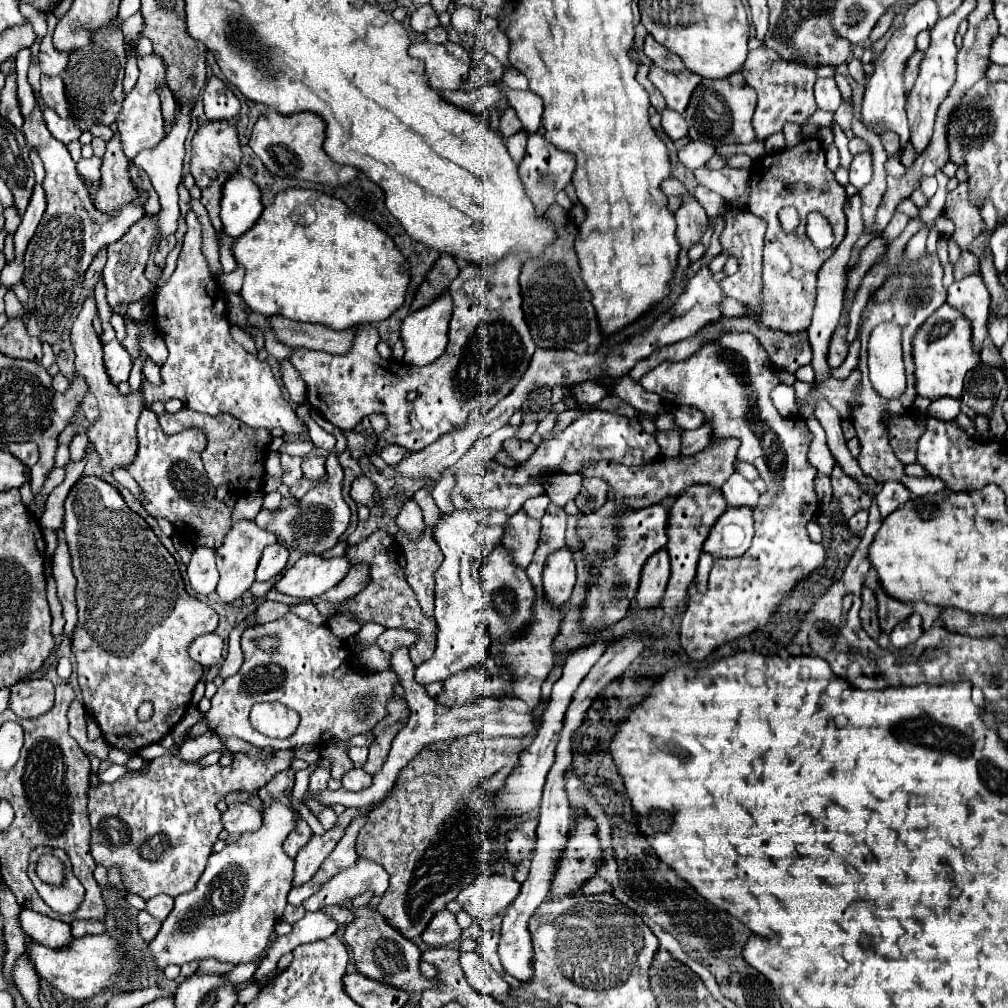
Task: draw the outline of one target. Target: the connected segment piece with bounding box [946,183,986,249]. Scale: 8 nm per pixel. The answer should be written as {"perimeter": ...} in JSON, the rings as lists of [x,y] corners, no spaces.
{"perimeter":[[[960,183],[954,191],[948,193],[946,217],[954,221],[956,229],[950,235],[950,241],[956,241],[960,249],[966,249],[974,237],[986,231],[986,223],[980,217],[980,209],[974,209],[968,201],[968,185]]]}

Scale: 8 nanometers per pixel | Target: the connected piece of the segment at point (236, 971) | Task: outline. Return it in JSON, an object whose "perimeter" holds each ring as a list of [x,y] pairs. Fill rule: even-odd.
{"perimeter":[[[246,963],[246,965],[240,965],[240,967],[234,967],[232,971],[228,971],[224,977],[232,983],[232,985],[238,985],[238,983],[244,983],[248,981],[256,971],[256,963]]]}

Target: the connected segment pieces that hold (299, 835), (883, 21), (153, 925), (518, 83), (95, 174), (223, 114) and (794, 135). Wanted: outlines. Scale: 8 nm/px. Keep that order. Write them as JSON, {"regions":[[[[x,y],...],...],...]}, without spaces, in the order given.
{"regions":[[[[296,815],[296,827],[294,827],[294,831],[290,831],[288,839],[284,841],[284,851],[294,859],[298,849],[304,847],[310,841],[310,837],[312,837],[312,831],[310,831],[308,823],[300,815]]],[[[890,9],[887,13],[885,13],[880,19],[878,19],[878,23],[876,23],[876,27],[872,29],[872,33],[870,33],[870,39],[872,41],[878,41],[888,29],[890,29],[890,25],[892,25],[892,21],[894,19],[894,11]]],[[[146,909],[138,913],[138,929],[140,929],[140,935],[142,935],[146,941],[152,941],[152,939],[156,937],[160,925],[162,925],[162,921],[156,919],[156,917],[152,917]]],[[[506,69],[504,71],[504,83],[510,89],[528,89],[528,81],[524,79],[524,75],[520,75],[520,71],[516,69]]],[[[92,156],[91,158],[81,158],[76,163],[76,169],[84,178],[96,182],[99,181],[101,177],[101,165],[102,159]]],[[[218,77],[208,79],[204,93],[202,93],[202,99],[204,99],[206,117],[210,121],[228,121],[240,113],[238,97]]],[[[786,123],[784,137],[786,137],[786,147],[794,147],[802,139],[802,127],[796,123]]]]}

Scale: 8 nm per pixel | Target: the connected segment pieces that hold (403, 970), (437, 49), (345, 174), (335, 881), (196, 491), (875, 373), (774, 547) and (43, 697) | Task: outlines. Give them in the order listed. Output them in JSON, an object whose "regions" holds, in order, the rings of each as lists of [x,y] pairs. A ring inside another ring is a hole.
{"regions":[[[[364,905],[354,909],[354,921],[346,925],[344,933],[346,943],[354,951],[354,961],[358,967],[358,973],[372,977],[376,981],[406,989],[406,991],[426,991],[426,989],[436,989],[440,987],[440,979],[426,979],[420,971],[420,949],[414,941],[406,939],[396,931],[382,913],[378,913],[376,907]]],[[[412,43],[408,55],[424,61],[428,85],[436,91],[460,89],[468,79],[468,71],[472,65],[472,57],[468,55],[468,51],[456,43]]],[[[268,109],[254,125],[250,147],[252,151],[262,159],[266,169],[280,177],[296,177],[306,179],[312,183],[322,185],[346,185],[350,183],[358,169],[342,163],[334,163],[328,153],[324,151],[324,139],[326,139],[326,123],[320,115],[314,115],[310,111],[300,111],[294,115],[280,115],[274,109]]],[[[360,857],[356,867],[348,867],[334,875],[302,905],[306,911],[318,911],[324,905],[344,905],[346,899],[352,899],[366,889],[374,891],[374,895],[382,895],[388,889],[388,873],[378,863]]],[[[154,411],[140,413],[138,419],[138,453],[134,461],[126,467],[126,471],[136,479],[144,495],[144,509],[152,517],[168,519],[176,529],[184,529],[184,539],[187,533],[195,546],[218,549],[224,543],[226,533],[232,527],[230,513],[224,503],[216,501],[216,489],[206,477],[202,465],[202,451],[206,449],[206,439],[202,431],[182,431],[176,435],[166,435],[158,423]]],[[[880,323],[872,331],[868,343],[868,369],[869,379],[882,397],[898,397],[905,391],[900,327],[896,323]]],[[[726,331],[720,337],[702,343],[702,347],[684,361],[662,361],[640,379],[640,385],[672,405],[692,405],[700,409],[706,423],[712,427],[712,441],[740,439],[736,459],[754,465],[768,485],[766,495],[760,497],[760,503],[754,511],[756,533],[752,539],[752,547],[742,557],[714,561],[706,593],[698,593],[696,581],[688,589],[688,607],[680,621],[680,643],[692,659],[700,661],[710,655],[718,645],[740,635],[750,635],[752,631],[762,627],[782,601],[784,593],[790,591],[800,579],[806,579],[812,569],[818,569],[820,563],[824,563],[824,547],[820,543],[814,543],[806,533],[806,523],[814,519],[818,511],[818,499],[814,493],[814,477],[818,471],[808,461],[812,433],[808,431],[804,421],[782,417],[772,405],[770,391],[780,385],[780,369],[770,361],[762,343],[752,333]]],[[[42,677],[34,681],[20,681],[10,687],[10,709],[22,719],[44,715],[54,703],[54,685]]]]}

